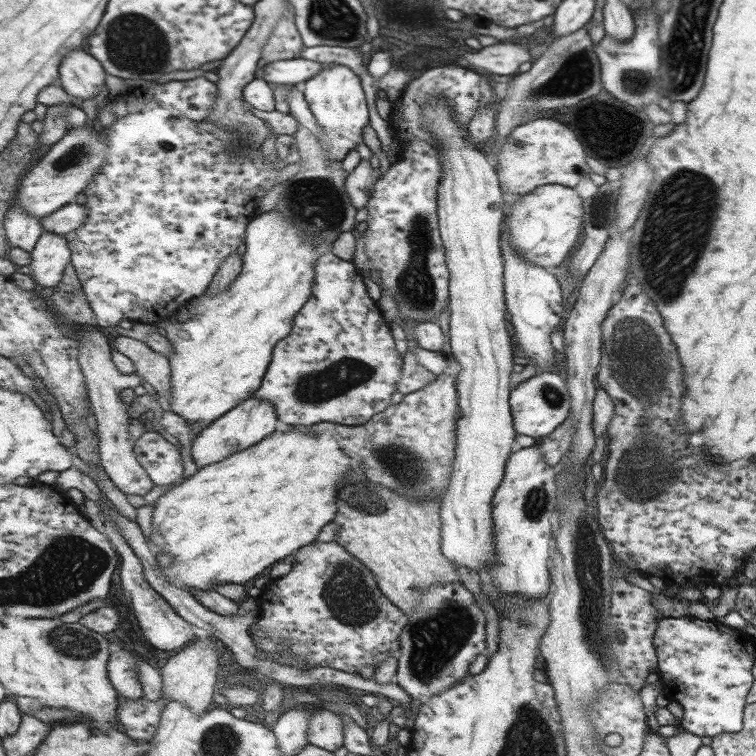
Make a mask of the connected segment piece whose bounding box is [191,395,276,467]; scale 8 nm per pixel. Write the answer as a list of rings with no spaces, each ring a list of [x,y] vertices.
[[[254,395],[242,401],[236,410],[232,410],[232,414],[224,414],[204,428],[192,441],[191,454],[194,462],[200,464],[201,467],[210,465],[212,462],[220,462],[234,452],[250,449],[250,446],[264,440],[264,436],[274,432],[274,428],[276,428],[274,403],[268,399],[259,399]]]

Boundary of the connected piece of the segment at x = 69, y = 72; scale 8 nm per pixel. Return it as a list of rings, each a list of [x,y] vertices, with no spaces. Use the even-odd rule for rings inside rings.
[[[74,50],[62,61],[61,80],[63,89],[77,98],[94,99],[98,96],[108,78],[108,71],[104,68],[96,55],[91,51]]]

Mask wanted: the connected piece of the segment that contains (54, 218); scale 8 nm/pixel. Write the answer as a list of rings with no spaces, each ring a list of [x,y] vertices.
[[[72,202],[64,208],[60,208],[54,214],[44,217],[43,228],[47,232],[67,236],[83,228],[86,217],[88,217],[88,208],[82,204]]]

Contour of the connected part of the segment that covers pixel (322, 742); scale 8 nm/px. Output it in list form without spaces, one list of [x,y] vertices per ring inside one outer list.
[[[319,704],[311,706],[310,727],[308,727],[308,742],[310,745],[335,752],[344,745],[344,719],[330,710],[325,710]]]

